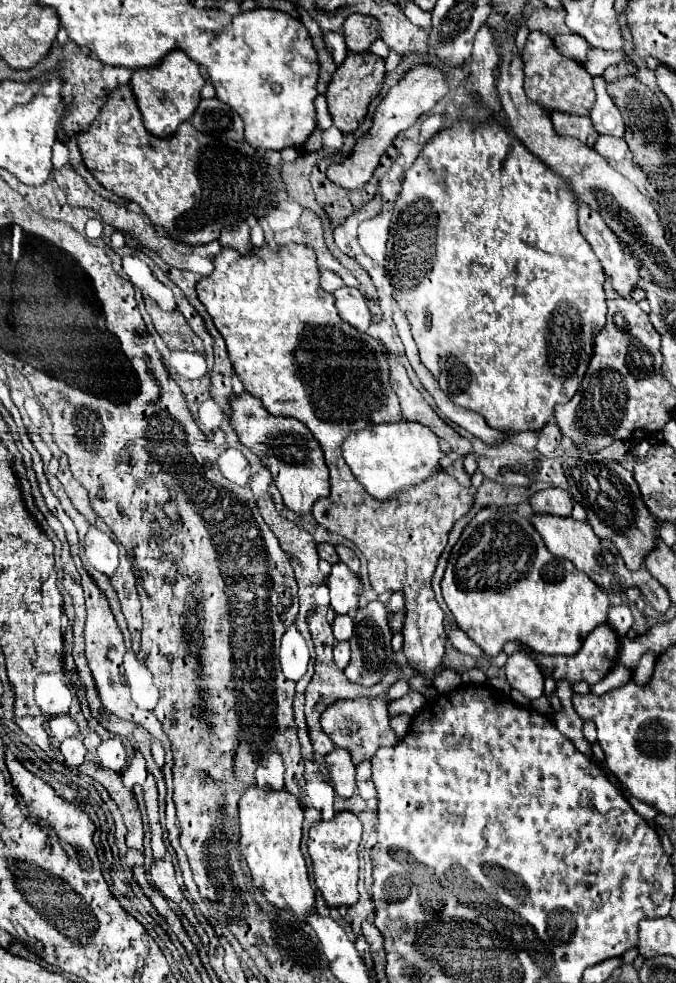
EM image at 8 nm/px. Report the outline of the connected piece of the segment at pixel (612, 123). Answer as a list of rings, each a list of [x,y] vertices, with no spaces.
[[[595,76],[593,77],[593,84],[595,84],[595,92],[597,92],[597,102],[595,102],[595,108],[590,114],[594,127],[597,128],[599,134],[623,138],[623,134],[625,134],[623,118],[605,90],[605,80],[602,76]]]

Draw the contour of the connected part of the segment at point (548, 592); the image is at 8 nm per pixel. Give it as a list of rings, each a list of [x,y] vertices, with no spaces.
[[[481,508],[465,526],[459,542],[449,554],[441,590],[445,604],[455,616],[455,624],[487,656],[497,656],[511,640],[519,640],[545,656],[571,656],[579,650],[579,642],[585,640],[591,630],[609,622],[609,596],[569,560],[551,554],[529,518],[509,510]]]

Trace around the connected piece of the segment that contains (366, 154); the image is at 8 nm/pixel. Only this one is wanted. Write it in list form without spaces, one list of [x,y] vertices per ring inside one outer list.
[[[415,64],[381,98],[379,106],[373,112],[373,126],[371,126],[371,130],[355,140],[355,146],[353,146],[351,154],[345,160],[341,160],[341,162],[329,164],[329,168],[325,172],[327,180],[331,184],[335,184],[337,188],[345,188],[345,190],[359,190],[359,188],[363,188],[371,180],[371,176],[373,176],[373,172],[375,172],[375,168],[379,164],[379,158],[385,154],[385,150],[389,148],[393,138],[399,132],[411,128],[421,114],[429,112],[447,94],[447,90],[449,90],[449,80],[439,68],[435,68],[431,64]]]

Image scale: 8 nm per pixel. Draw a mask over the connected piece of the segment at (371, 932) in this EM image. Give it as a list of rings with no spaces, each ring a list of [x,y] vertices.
[[[363,922],[363,930],[361,930],[361,932],[363,932],[363,936],[367,938],[367,942],[369,942],[373,954],[379,952],[379,950],[383,950],[383,936],[381,936],[381,932],[379,932],[373,924]]]

